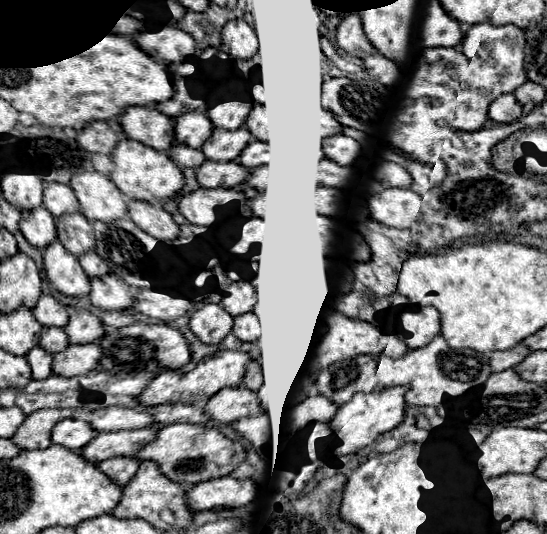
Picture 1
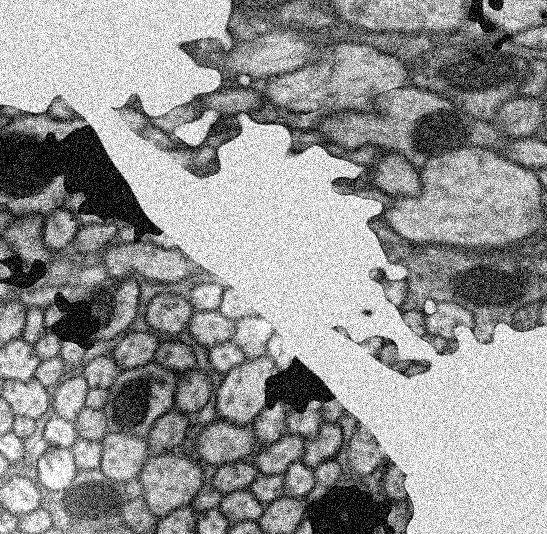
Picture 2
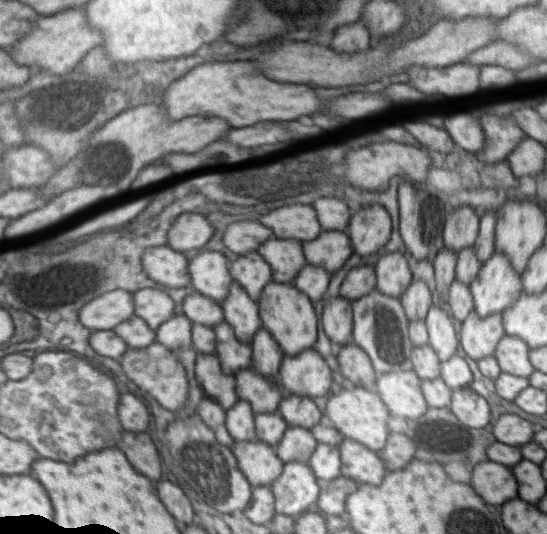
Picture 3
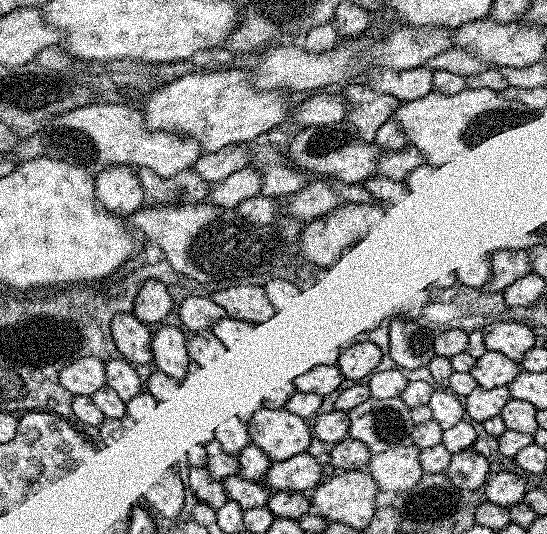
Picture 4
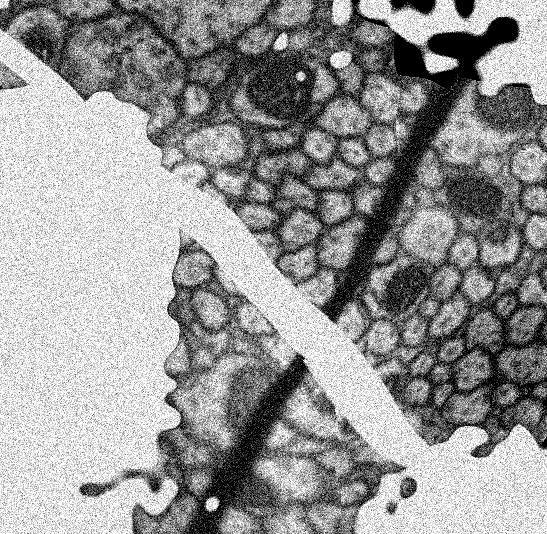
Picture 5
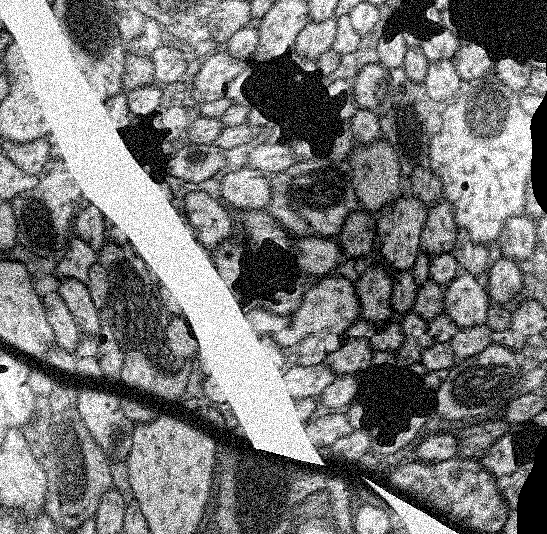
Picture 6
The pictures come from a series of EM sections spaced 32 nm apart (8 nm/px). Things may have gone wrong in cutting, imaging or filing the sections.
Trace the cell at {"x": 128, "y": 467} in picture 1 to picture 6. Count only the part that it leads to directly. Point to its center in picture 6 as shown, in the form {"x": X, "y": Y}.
{"x": 33, "y": 155}

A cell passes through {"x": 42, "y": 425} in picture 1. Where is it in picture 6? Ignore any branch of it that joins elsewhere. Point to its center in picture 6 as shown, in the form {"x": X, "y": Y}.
{"x": 139, "y": 73}

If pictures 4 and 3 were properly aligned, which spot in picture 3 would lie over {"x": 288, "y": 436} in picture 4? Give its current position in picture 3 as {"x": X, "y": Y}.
{"x": 297, "y": 322}

